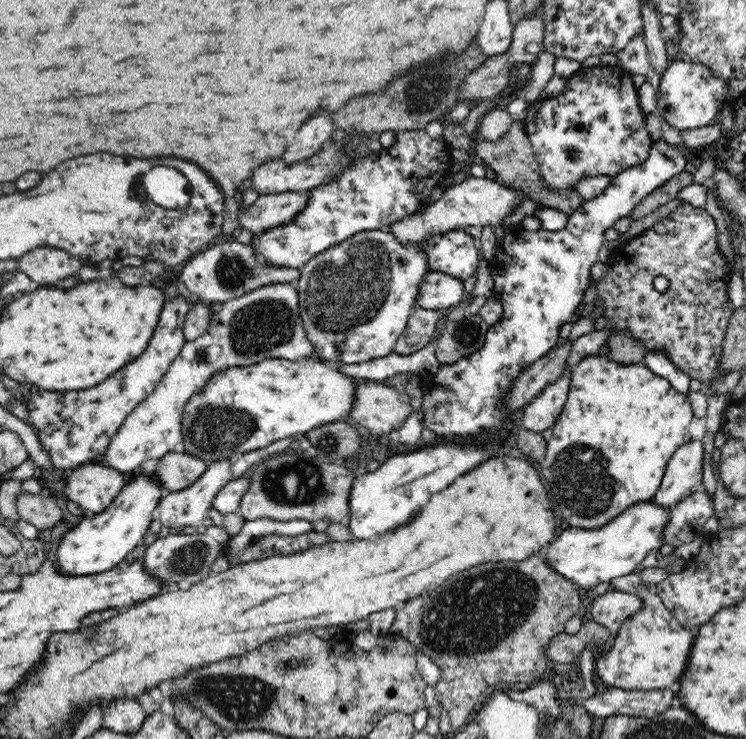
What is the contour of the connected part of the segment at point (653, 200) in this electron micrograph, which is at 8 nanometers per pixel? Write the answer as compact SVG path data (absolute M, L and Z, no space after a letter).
M682 171L676 176L669 178L660 188L652 190L638 205L636 205L629 216L632 220L638 220L646 214L664 206L677 199L680 190L693 184L692 174Z

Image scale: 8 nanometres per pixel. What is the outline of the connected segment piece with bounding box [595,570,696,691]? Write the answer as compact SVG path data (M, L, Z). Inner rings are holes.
M642 570L614 578L612 582L620 591L640 597L642 606L636 614L622 622L612 646L595 654L597 677L608 687L626 691L660 690L670 686L682 674L696 634L684 629L657 594L652 594L644 586Z

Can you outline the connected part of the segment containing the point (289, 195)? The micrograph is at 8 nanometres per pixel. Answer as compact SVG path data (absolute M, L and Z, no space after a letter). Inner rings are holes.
M286 192L268 196L260 196L260 198L252 205L245 206L240 201L237 212L237 220L241 230L248 230L252 234L257 235L269 228L289 223L294 215L307 205L307 192Z

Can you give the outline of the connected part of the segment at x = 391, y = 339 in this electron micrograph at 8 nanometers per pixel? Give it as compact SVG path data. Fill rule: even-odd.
M386 229L368 230L328 248L300 268L300 278L296 281L300 317L308 339L316 347L317 358L331 363L358 364L394 353L397 338L414 310L418 283L430 273L426 252L421 252L417 245L400 246Z

